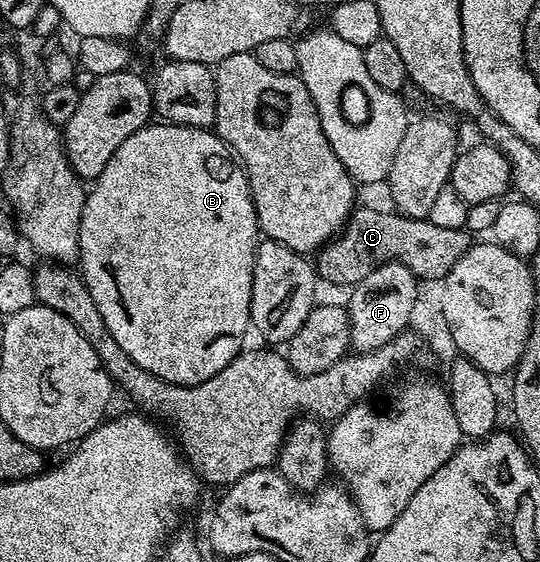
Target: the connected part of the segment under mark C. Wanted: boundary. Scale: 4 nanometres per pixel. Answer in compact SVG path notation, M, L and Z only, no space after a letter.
M359 205L351 210L342 233L335 234L316 254L316 274L319 279L354 287L368 272L385 262L404 264L423 283L441 283L456 268L460 256L472 245L472 235L465 228L440 228L424 218L407 218L404 214L373 210Z

